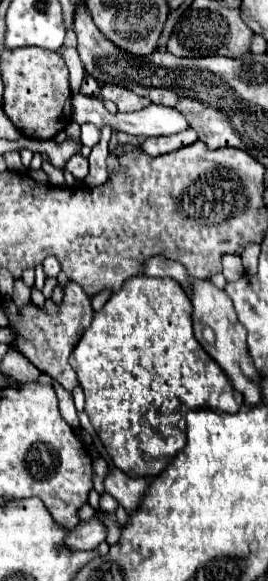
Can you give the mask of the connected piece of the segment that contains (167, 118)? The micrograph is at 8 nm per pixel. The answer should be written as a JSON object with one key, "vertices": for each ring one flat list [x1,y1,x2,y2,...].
{"vertices":[[76,93,72,97,72,105,76,105,76,111,96,111,96,117,90,117,96,127,110,125,118,133,128,133,136,137,160,137,160,135,174,135,178,131,188,129,188,123,184,115,178,111,172,111,164,105,148,105,142,111,134,113,108,113,100,99,84,97]]}

